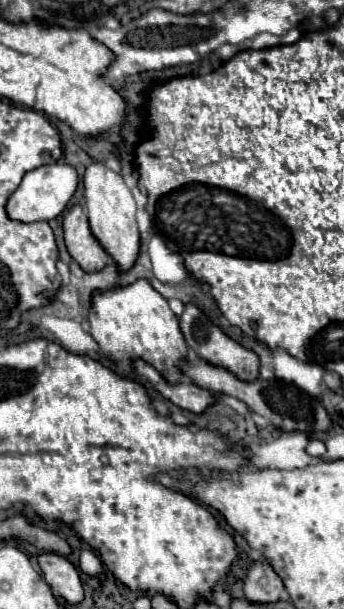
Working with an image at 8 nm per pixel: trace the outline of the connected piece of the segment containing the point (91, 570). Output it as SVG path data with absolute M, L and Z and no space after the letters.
M83 548L81 550L81 560L79 560L79 566L85 574L89 576L97 576L101 572L101 562L99 558L91 552L91 548Z

